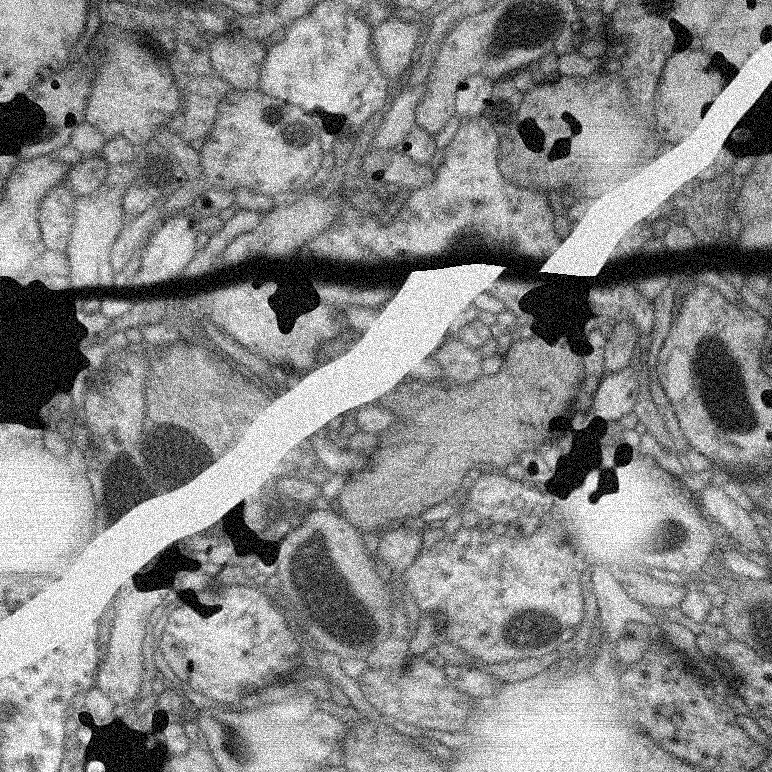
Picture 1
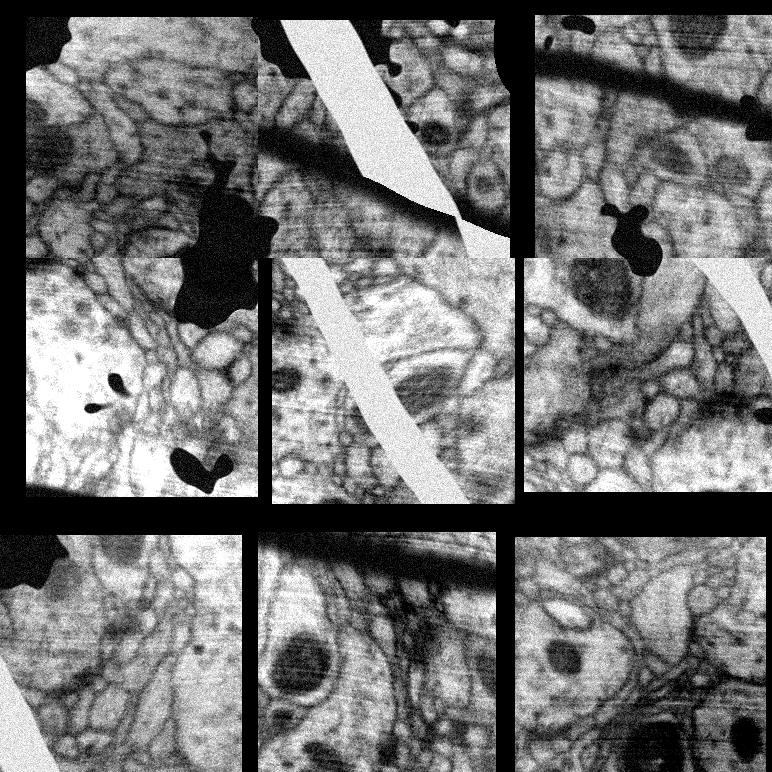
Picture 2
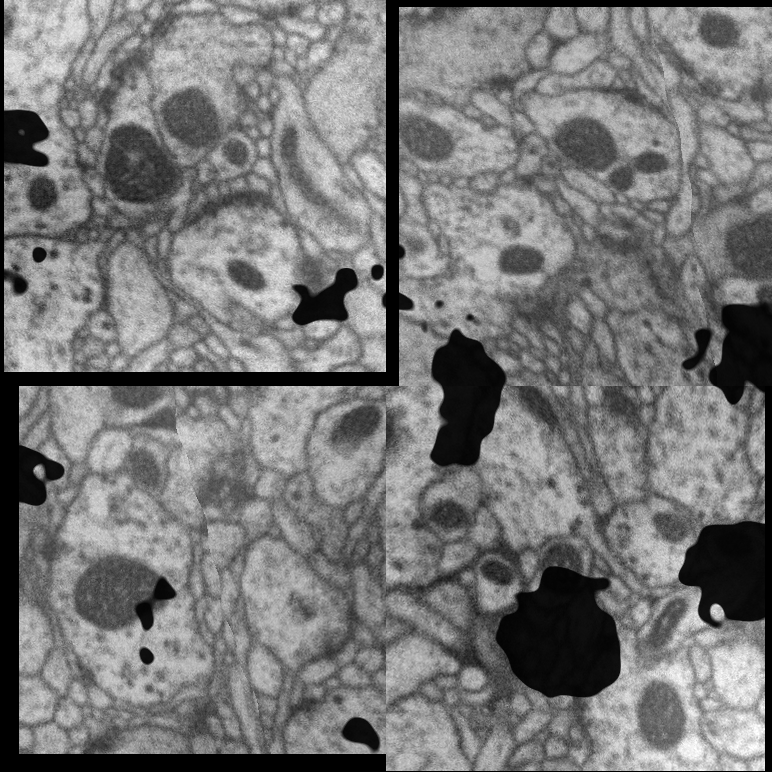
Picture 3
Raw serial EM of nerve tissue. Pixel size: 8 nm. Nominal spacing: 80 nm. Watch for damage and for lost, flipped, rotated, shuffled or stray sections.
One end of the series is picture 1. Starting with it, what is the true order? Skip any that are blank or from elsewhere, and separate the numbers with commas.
1, 3, 2

